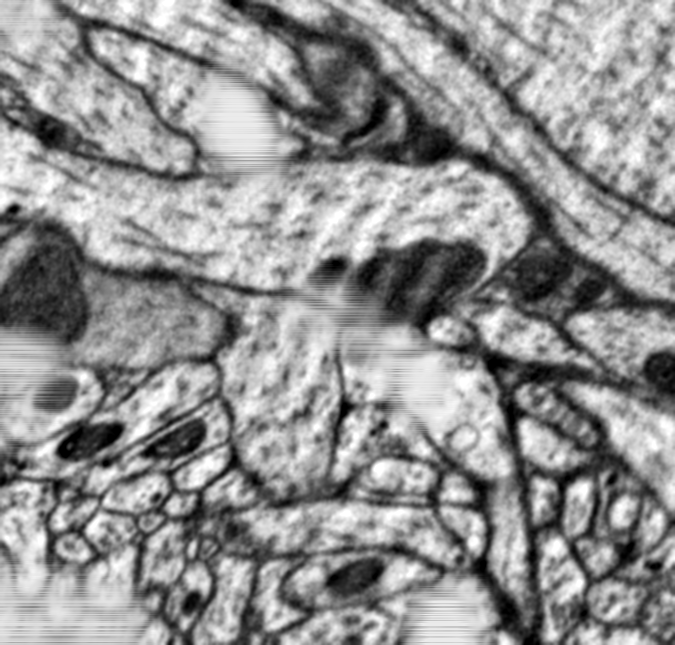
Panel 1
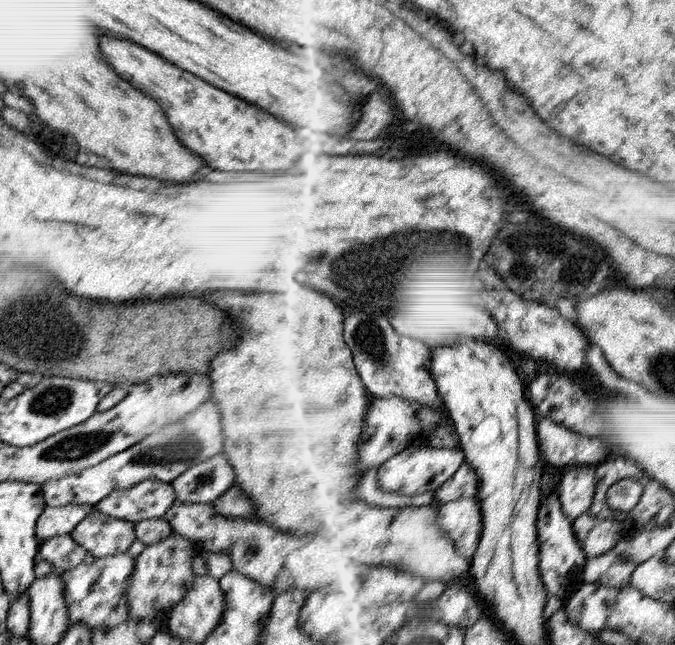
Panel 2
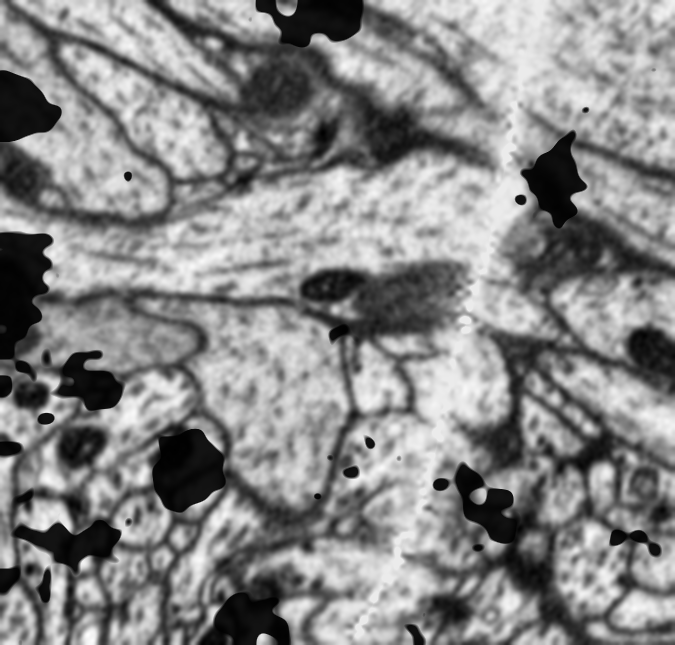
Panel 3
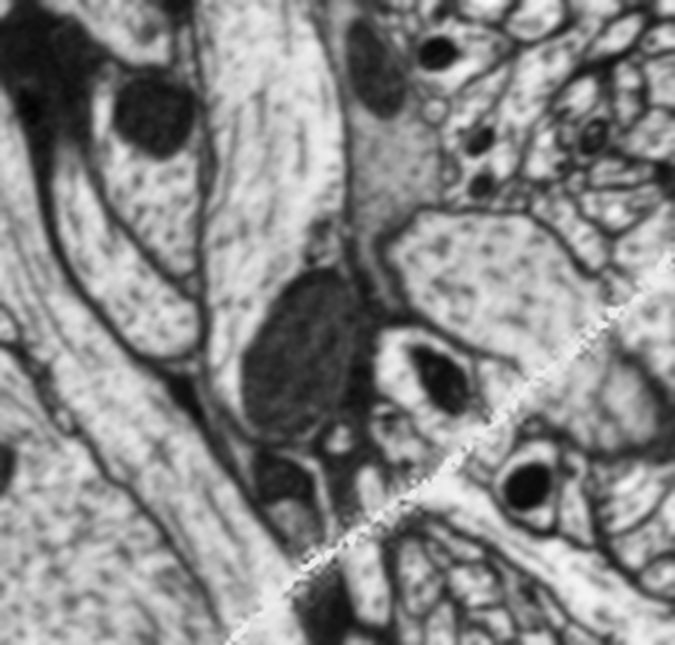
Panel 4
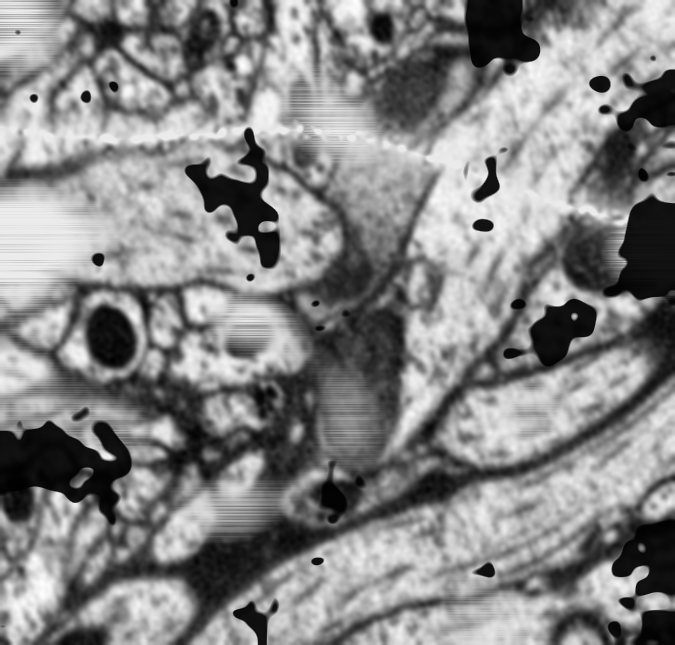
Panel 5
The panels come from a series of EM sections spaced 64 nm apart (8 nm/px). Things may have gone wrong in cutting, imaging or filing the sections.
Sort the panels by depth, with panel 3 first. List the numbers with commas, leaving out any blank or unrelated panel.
3, 1, 2, 4, 5

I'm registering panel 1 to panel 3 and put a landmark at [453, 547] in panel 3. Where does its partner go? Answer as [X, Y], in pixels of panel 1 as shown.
[438, 538]

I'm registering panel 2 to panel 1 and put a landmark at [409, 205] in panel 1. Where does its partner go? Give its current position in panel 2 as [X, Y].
[390, 197]

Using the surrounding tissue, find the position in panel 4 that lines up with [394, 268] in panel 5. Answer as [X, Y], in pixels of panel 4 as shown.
[344, 234]

